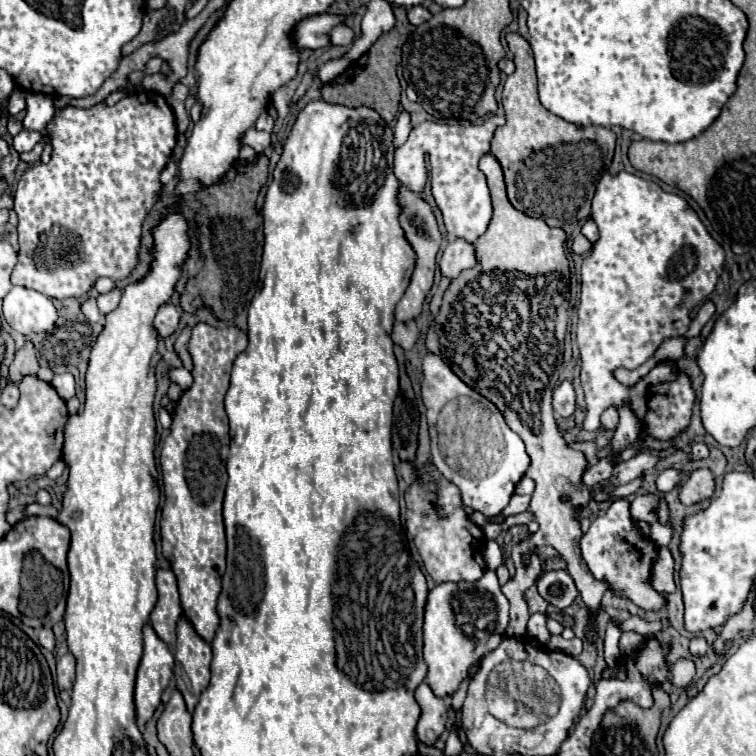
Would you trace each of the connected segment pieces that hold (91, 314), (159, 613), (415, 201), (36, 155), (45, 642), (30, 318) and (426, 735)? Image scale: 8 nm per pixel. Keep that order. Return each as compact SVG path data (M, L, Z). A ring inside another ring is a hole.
M88 298L82 302L82 312L84 316L90 320L90 322L100 322L100 312L98 312L98 306L96 306L96 300L94 298Z
M158 568L156 570L156 588L158 588L158 602L150 614L150 624L154 626L156 634L166 644L174 646L176 644L176 622L182 614L174 572Z
M400 186L398 204L400 204L400 216L398 218L400 218L400 226L404 230L404 238L410 242L410 246L416 252L416 268L414 268L414 274L410 278L410 286L404 292L404 296L400 298L400 302L396 304L396 320L398 322L408 322L408 320L414 320L422 312L422 302L424 302L426 294L432 288L434 270L436 270L436 254L438 254L442 236L440 236L432 206L418 192L412 192L406 186Z
M42 138L30 152L24 152L24 154L20 154L20 160L24 160L24 162L28 162L28 164L34 164L34 162L38 162L40 160L40 152L42 152L42 148L44 148L44 144L46 144L48 140L46 138Z
M40 628L38 630L38 640L40 640L40 646L44 646L46 650L54 650L54 632L52 632L52 628Z
M14 286L4 298L4 318L20 334L52 332L56 324L56 308L50 298L36 290Z
M422 682L416 688L414 696L422 708L422 714L420 714L418 726L416 726L416 736L420 742L432 746L440 738L440 734L444 732L448 708L444 704L444 698L436 696L426 682Z

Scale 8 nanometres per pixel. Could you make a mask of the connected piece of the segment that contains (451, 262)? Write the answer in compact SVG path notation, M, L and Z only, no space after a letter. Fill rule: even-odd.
M454 240L446 246L442 258L440 258L440 272L442 276L454 280L462 270L472 268L472 264L476 264L474 252L472 252L472 244L468 244L466 240Z

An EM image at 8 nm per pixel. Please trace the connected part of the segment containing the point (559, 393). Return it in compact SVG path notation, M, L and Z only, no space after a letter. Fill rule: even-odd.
M562 382L556 390L554 390L554 400L552 400L554 412L560 418L570 418L576 410L576 392L572 382Z

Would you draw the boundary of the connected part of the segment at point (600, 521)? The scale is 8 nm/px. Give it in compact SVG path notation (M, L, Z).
M612 502L606 514L602 518L598 516L590 524L590 530L582 536L582 544L580 544L582 556L590 572L598 580L606 580L614 594L630 598L640 608L658 610L664 602L660 594L648 584L648 578L652 574L652 564L656 558L656 548L654 548L654 542L640 536L638 528L632 522L628 506L630 506L628 502Z

